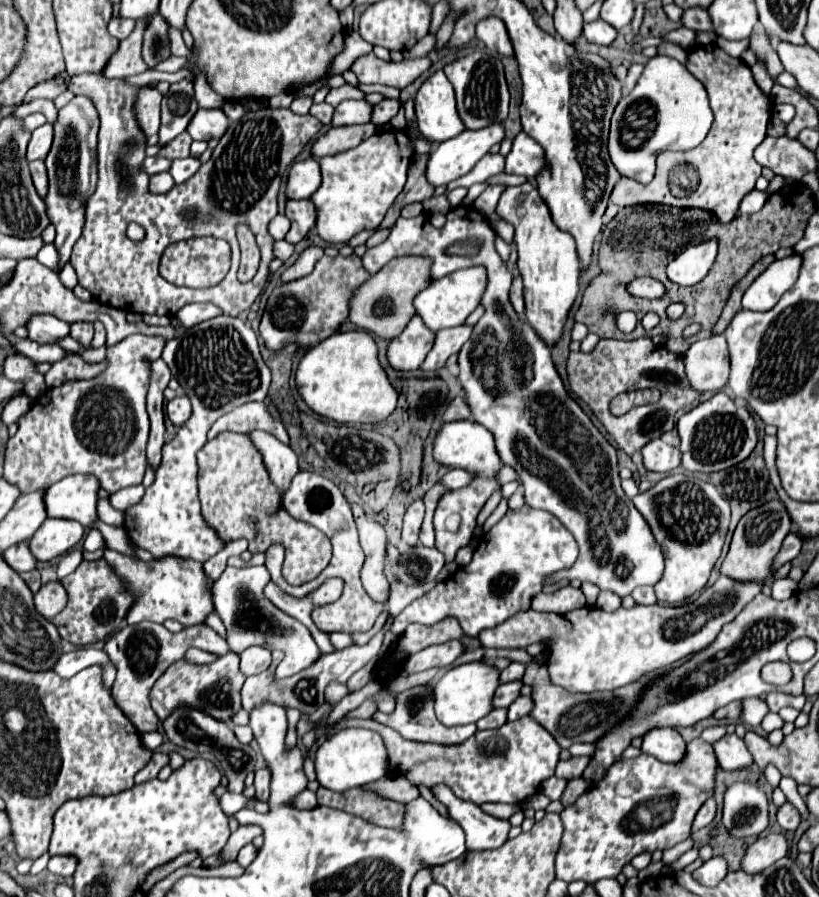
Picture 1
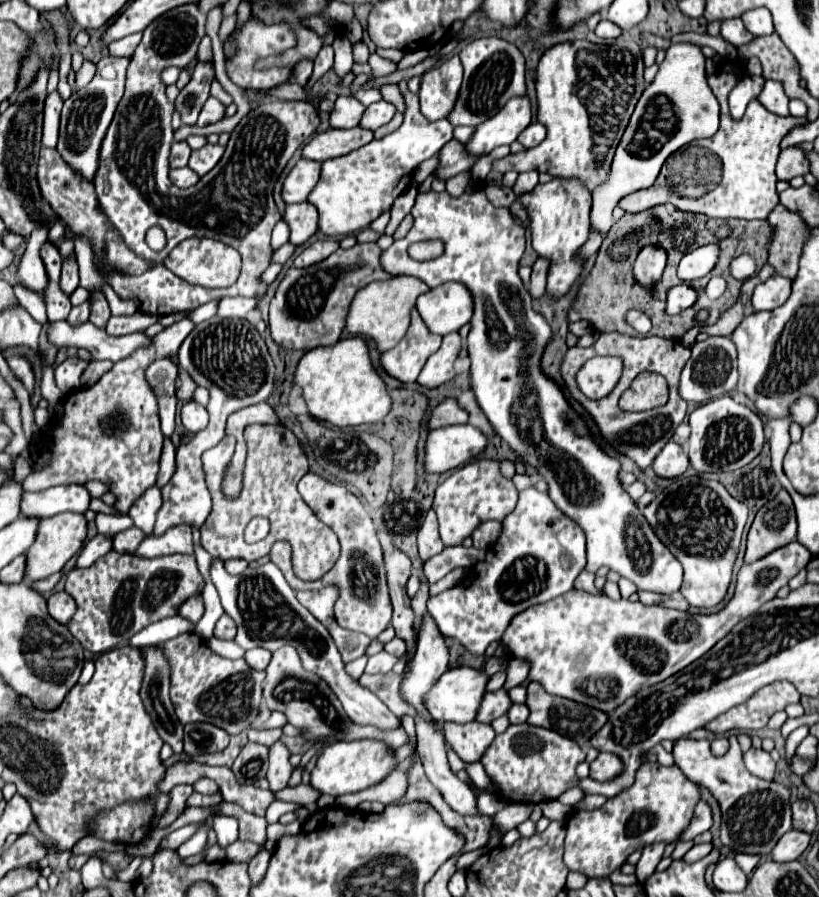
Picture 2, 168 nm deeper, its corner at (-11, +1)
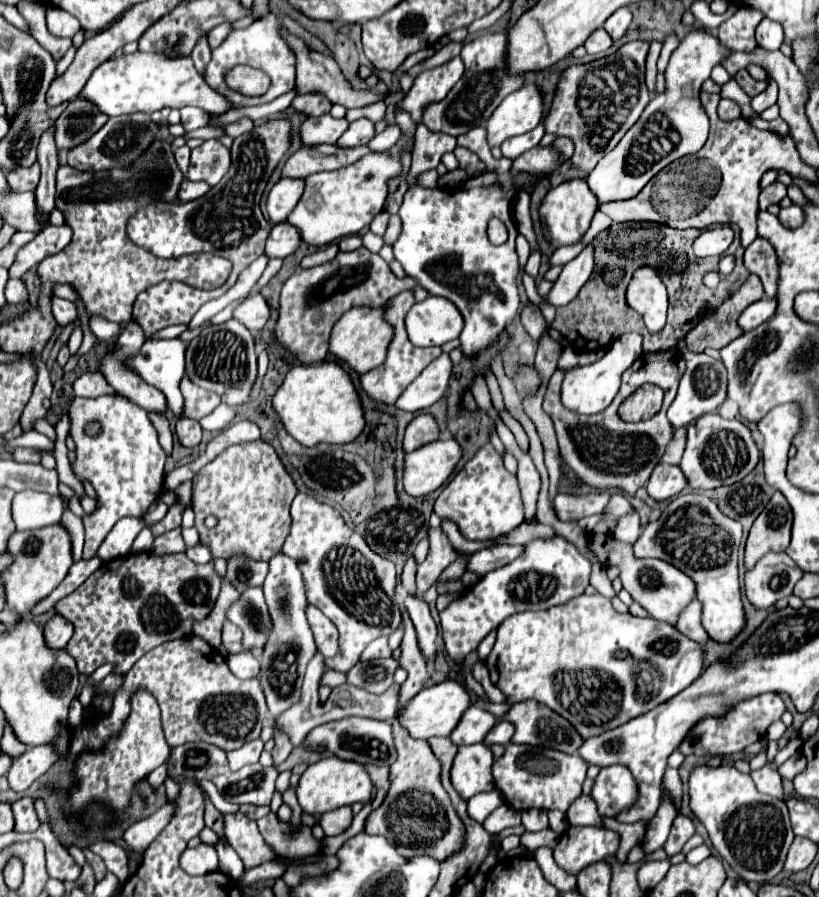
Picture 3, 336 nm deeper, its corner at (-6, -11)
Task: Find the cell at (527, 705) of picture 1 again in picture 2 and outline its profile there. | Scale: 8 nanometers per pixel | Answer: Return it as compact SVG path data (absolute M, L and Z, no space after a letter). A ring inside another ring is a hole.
M512 705L510 709L508 709L508 721L510 723L526 723L526 719L528 719L528 707L526 705Z

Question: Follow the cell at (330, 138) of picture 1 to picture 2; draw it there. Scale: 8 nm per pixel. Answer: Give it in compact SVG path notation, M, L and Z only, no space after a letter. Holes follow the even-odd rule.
M354 127L354 129L328 129L324 133L318 133L302 149L302 157L310 159L310 161L322 163L326 159L348 155L350 151L370 143L372 139L374 139L374 133L366 131L362 127Z

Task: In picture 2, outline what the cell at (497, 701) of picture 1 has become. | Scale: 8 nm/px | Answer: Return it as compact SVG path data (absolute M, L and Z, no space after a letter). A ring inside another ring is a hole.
M498 689L494 693L486 693L486 697L482 697L482 705L478 709L478 723L492 723L494 719L506 715L506 711L510 709L510 697L504 689Z

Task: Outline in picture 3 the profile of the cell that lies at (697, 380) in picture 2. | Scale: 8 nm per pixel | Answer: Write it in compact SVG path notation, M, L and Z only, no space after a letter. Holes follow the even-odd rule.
M683 351L683 359L687 367L681 377L677 397L667 411L667 419L675 425L675 429L685 427L693 423L697 417L715 411L727 397L727 369L721 359L713 359L705 353L691 353L691 351Z

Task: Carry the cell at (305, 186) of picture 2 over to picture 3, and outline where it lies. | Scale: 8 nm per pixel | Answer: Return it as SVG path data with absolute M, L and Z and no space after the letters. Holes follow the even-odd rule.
M281 179L267 197L267 213L271 223L287 221L289 213L295 209L297 201L305 191L303 179Z

